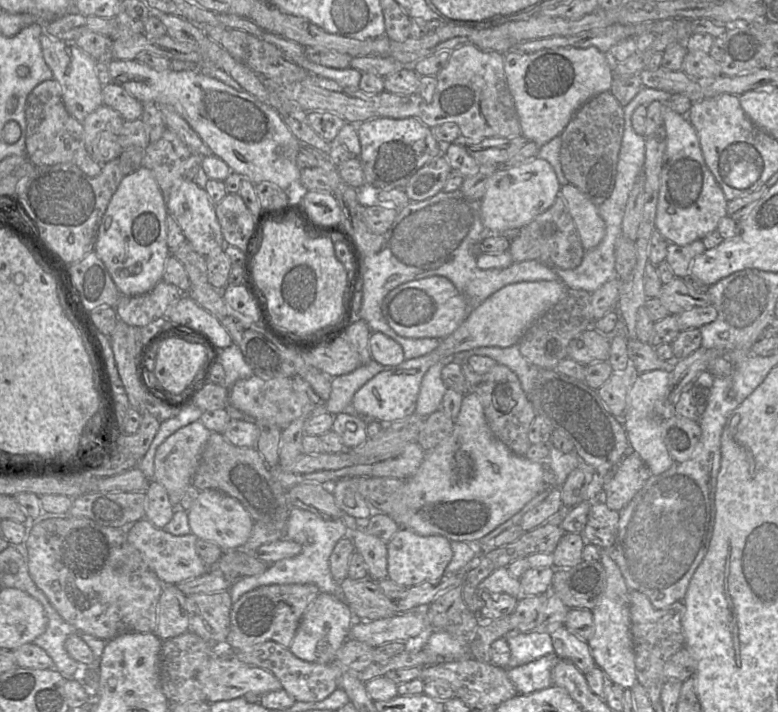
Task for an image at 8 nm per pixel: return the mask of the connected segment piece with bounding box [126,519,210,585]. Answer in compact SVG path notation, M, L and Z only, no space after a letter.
M140 519L126 528L126 538L141 553L150 569L164 584L177 585L180 582L200 577L210 569L196 552L198 538L193 534L175 536L163 528L156 528L146 519Z

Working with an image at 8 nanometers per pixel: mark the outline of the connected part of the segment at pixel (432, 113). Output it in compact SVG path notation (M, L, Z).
M465 45L450 52L446 65L436 75L437 85L433 97L423 108L419 119L428 127L443 125L446 123L457 124L461 135L452 144L443 145L443 155L452 168L464 177L471 177L478 173L480 163L471 156L466 149L470 144L477 144L483 139L492 137L504 138L521 136L522 130L516 111L513 97L508 89L504 70L504 55L497 51L487 51L473 45Z

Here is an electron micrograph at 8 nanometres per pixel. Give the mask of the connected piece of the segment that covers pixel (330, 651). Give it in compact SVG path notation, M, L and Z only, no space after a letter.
M320 593L304 612L289 650L299 659L318 664L332 662L356 621L349 605L328 593Z

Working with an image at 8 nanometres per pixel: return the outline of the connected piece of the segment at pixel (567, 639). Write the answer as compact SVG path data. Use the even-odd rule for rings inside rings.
M564 626L557 627L550 636L553 653L559 659L572 662L583 674L597 667L588 643L573 635Z

